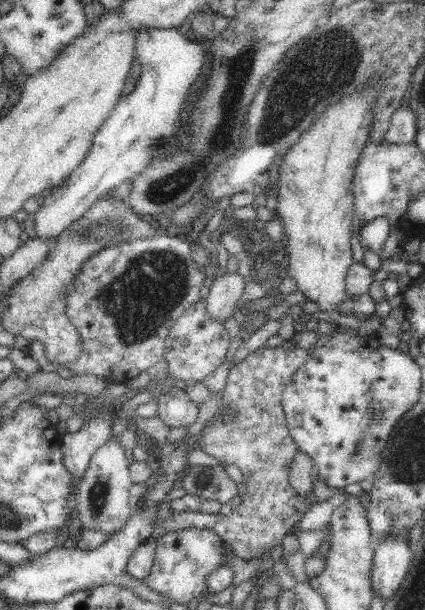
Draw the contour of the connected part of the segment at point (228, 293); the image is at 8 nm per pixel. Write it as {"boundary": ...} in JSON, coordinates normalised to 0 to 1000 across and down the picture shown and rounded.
{"boundary":[[[529,448],[508,454],[492,475],[480,480],[485,513],[506,525],[534,525],[548,515],[548,505],[574,492],[576,462],[562,449]]]}

